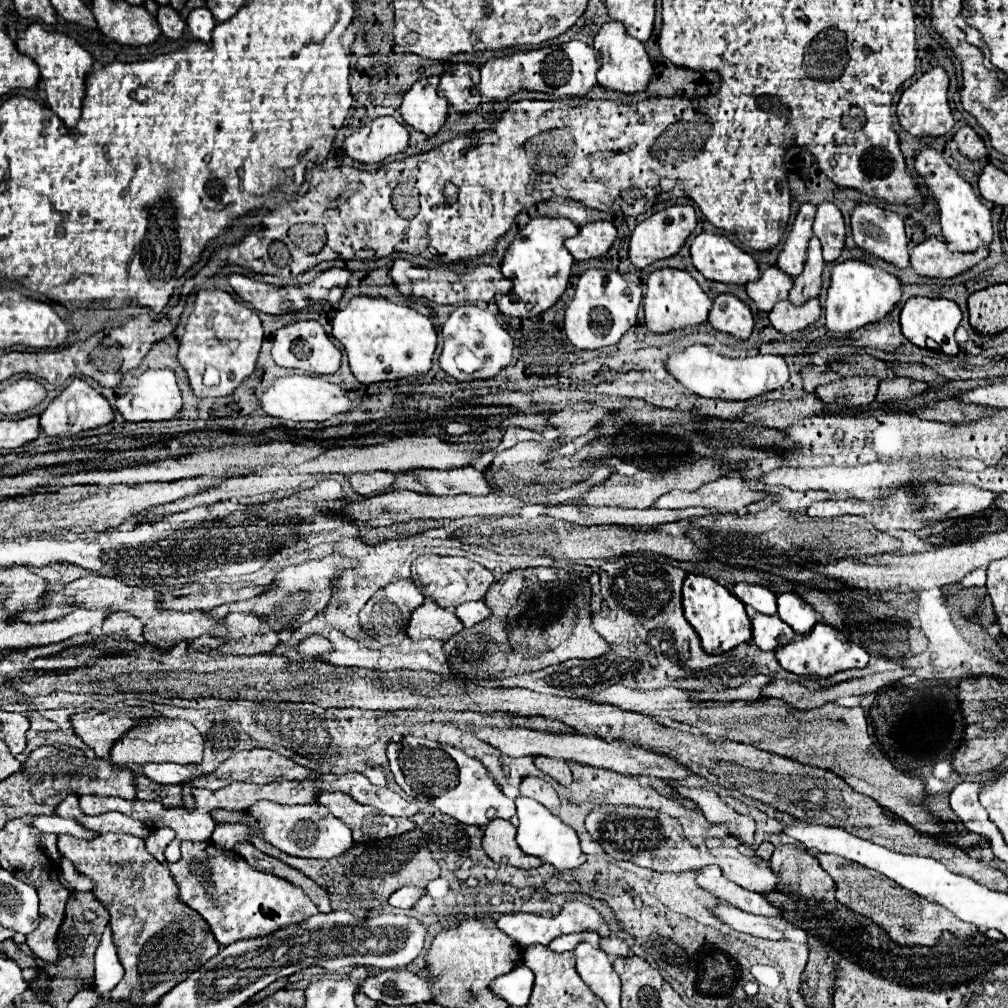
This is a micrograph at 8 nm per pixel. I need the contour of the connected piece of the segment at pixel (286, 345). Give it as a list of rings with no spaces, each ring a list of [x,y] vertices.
[[[306,320],[306,322],[296,322],[286,328],[280,328],[280,332],[274,336],[272,358],[282,368],[296,368],[296,370],[304,370],[308,374],[324,376],[324,374],[338,372],[342,354],[336,348],[336,344],[326,336],[324,328],[316,320]]]

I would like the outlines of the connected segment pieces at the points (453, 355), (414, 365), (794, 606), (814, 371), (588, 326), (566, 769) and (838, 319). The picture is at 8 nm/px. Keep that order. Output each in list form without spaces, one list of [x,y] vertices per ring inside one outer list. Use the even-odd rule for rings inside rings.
[[[458,306],[446,320],[442,336],[444,348],[440,354],[440,368],[458,382],[474,380],[474,371],[478,369],[478,380],[496,378],[504,368],[512,364],[514,342],[488,310],[482,310],[478,306]]]
[[[352,298],[348,308],[334,314],[332,336],[344,346],[356,380],[366,386],[388,380],[404,380],[410,376],[424,376],[432,368],[436,330],[430,318],[386,298]]]
[[[780,594],[778,596],[778,616],[796,632],[808,634],[818,622],[824,622],[822,616],[804,602],[798,594]]]
[[[806,366],[802,370],[802,380],[804,380],[804,390],[814,392],[818,386],[834,382],[834,372],[828,366]]]
[[[586,270],[576,284],[576,294],[566,308],[566,336],[578,350],[596,350],[618,344],[620,338],[636,324],[642,290],[638,284],[624,280],[618,272]]]
[[[536,756],[534,764],[550,778],[554,778],[558,784],[568,786],[572,784],[572,772],[566,760],[554,760],[554,758],[546,758],[546,756]]]
[[[846,260],[834,266],[832,282],[826,296],[826,328],[832,332],[854,332],[866,324],[884,320],[902,298],[902,284],[896,276],[880,270],[874,264]]]

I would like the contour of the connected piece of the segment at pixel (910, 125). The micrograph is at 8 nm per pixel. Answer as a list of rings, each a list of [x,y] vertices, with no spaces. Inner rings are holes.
[[[942,68],[928,70],[910,88],[902,92],[902,98],[896,106],[896,116],[898,116],[900,126],[914,138],[926,138],[926,136],[938,138],[938,136],[948,134],[954,128],[954,118],[948,106],[946,92],[948,92],[948,74]]]

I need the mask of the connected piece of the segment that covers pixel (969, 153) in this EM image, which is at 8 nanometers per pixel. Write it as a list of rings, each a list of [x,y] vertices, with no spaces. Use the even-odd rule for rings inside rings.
[[[964,126],[954,134],[954,142],[958,144],[958,150],[962,156],[966,156],[968,160],[980,160],[982,156],[986,156],[986,146],[984,140],[970,128]]]

